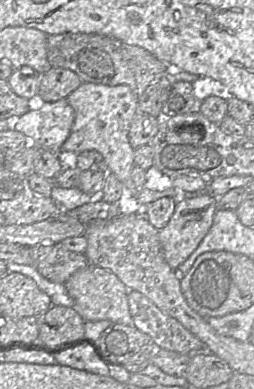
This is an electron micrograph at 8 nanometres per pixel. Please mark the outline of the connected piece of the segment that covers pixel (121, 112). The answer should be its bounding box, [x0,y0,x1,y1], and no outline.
[62,83,139,195]

